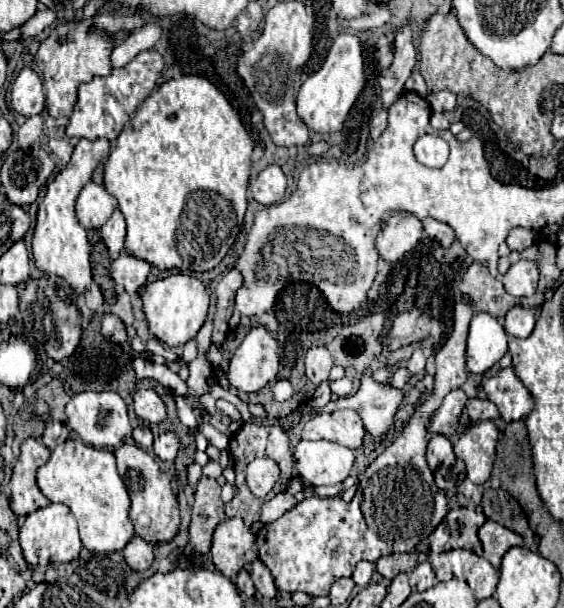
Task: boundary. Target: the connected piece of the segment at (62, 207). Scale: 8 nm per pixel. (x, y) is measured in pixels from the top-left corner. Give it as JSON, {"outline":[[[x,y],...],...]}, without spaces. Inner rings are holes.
{"outline":[[[79,139],[71,155],[71,161],[55,175],[55,179],[49,181],[47,195],[39,203],[39,211],[37,211],[37,225],[31,243],[35,265],[47,275],[63,277],[75,293],[87,291],[89,283],[93,281],[91,263],[89,263],[89,241],[85,229],[75,217],[75,199],[83,189],[83,185],[91,181],[91,175],[97,169],[103,155],[107,153],[107,149],[109,149],[107,139],[97,139],[97,141]]]}

